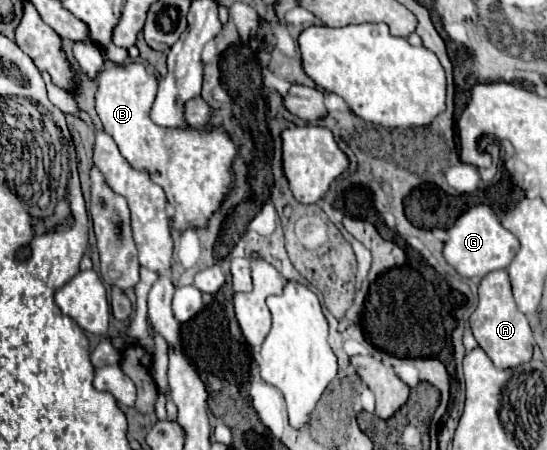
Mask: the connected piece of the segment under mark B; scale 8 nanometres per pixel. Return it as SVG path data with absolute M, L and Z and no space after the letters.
M140 61L132 63L122 63L122 65L106 65L102 69L102 75L98 79L98 91L96 91L96 113L102 121L104 131L116 141L122 157L138 171L146 171L150 179L160 185L166 193L168 207L170 207L170 225L176 231L186 231L186 229L204 229L210 221L210 217L220 209L220 205L226 201L226 197L232 191L232 181L234 181L234 171L232 163L236 159L236 143L232 135L228 135L222 127L212 125L212 107L206 103L202 95L190 99L184 105L184 119L188 123L186 129L166 129L158 127L150 119L150 109L154 105L158 91L158 77L148 71L148 67Z

